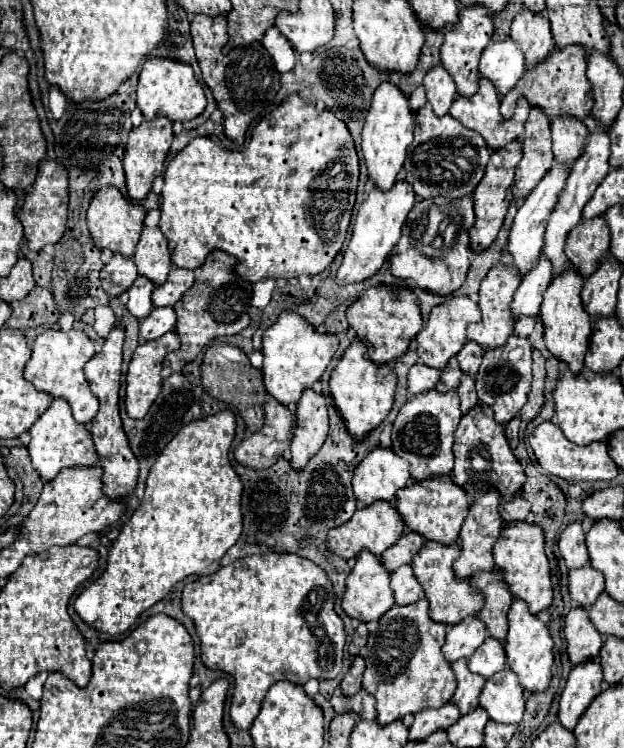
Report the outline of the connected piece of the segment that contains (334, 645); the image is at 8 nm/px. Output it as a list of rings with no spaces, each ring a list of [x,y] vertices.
[[[265,552],[265,554],[255,554],[255,556],[245,556],[235,560],[229,566],[223,566],[221,570],[217,570],[211,576],[201,576],[195,582],[189,582],[183,590],[183,598],[181,598],[181,608],[187,616],[191,616],[195,620],[197,626],[197,634],[201,640],[201,658],[205,662],[207,668],[213,670],[225,670],[235,678],[235,692],[231,698],[231,720],[237,728],[247,730],[253,720],[257,718],[257,714],[261,712],[261,704],[263,698],[267,694],[267,690],[279,682],[279,680],[289,680],[293,684],[305,684],[309,678],[317,678],[317,680],[325,680],[325,678],[335,678],[341,674],[343,668],[343,648],[345,648],[345,628],[341,618],[337,616],[335,608],[335,590],[333,584],[329,582],[329,576],[325,574],[325,570],[321,570],[321,566],[317,566],[315,562],[309,562],[307,558],[301,558],[297,554],[275,554],[275,552]]]

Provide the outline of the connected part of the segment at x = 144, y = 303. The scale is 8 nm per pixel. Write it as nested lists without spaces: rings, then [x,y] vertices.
[[[137,278],[133,282],[133,286],[127,290],[129,292],[127,308],[139,320],[145,318],[151,312],[151,308],[153,308],[153,302],[151,302],[153,290],[155,290],[155,286],[153,286],[153,282],[149,282],[149,278]]]

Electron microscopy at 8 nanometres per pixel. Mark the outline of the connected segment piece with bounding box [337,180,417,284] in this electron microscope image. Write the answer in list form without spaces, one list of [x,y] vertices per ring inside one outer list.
[[[397,180],[393,184],[393,190],[385,192],[385,190],[375,188],[369,192],[365,202],[359,206],[355,222],[353,222],[353,236],[343,254],[343,264],[337,274],[339,284],[365,280],[383,266],[383,262],[391,256],[393,246],[401,238],[403,224],[407,220],[409,210],[415,204],[415,200],[417,200],[417,194],[413,194],[413,186],[409,186],[409,182],[405,182],[405,180]]]

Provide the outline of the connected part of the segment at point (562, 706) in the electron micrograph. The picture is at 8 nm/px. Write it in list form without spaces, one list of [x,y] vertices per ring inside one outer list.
[[[597,660],[573,666],[559,700],[559,722],[567,730],[573,730],[585,708],[601,690],[601,664]]]

